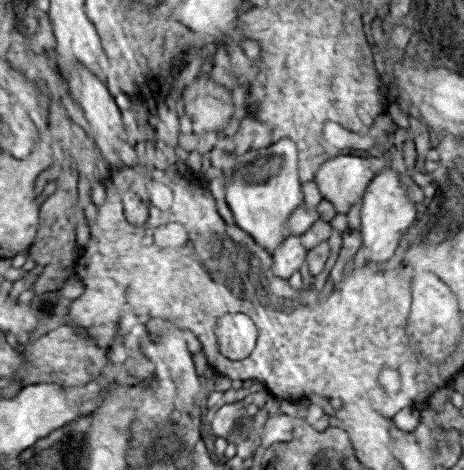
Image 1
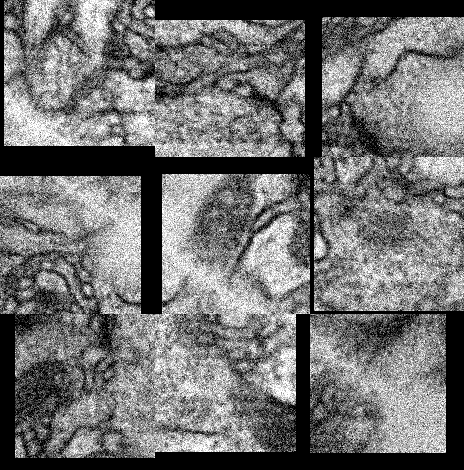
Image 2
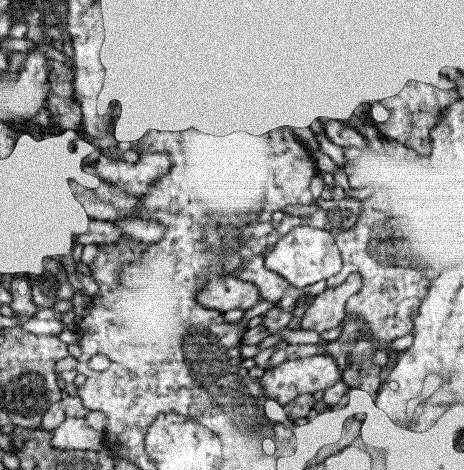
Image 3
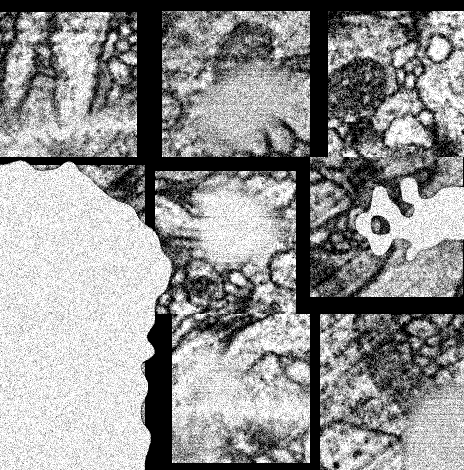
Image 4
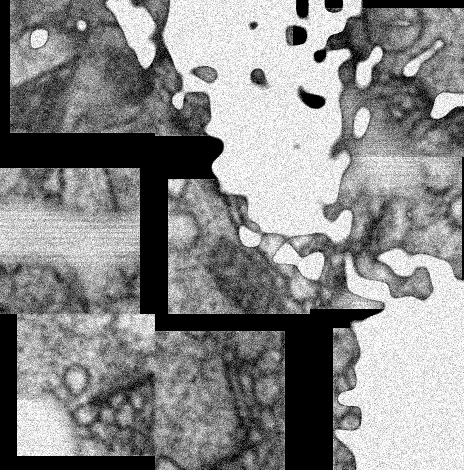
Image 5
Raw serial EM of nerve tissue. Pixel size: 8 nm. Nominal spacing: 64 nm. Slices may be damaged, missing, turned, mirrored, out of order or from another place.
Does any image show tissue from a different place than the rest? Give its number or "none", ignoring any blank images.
none

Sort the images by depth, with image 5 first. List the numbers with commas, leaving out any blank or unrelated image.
5, 1, 2, 4, 3

